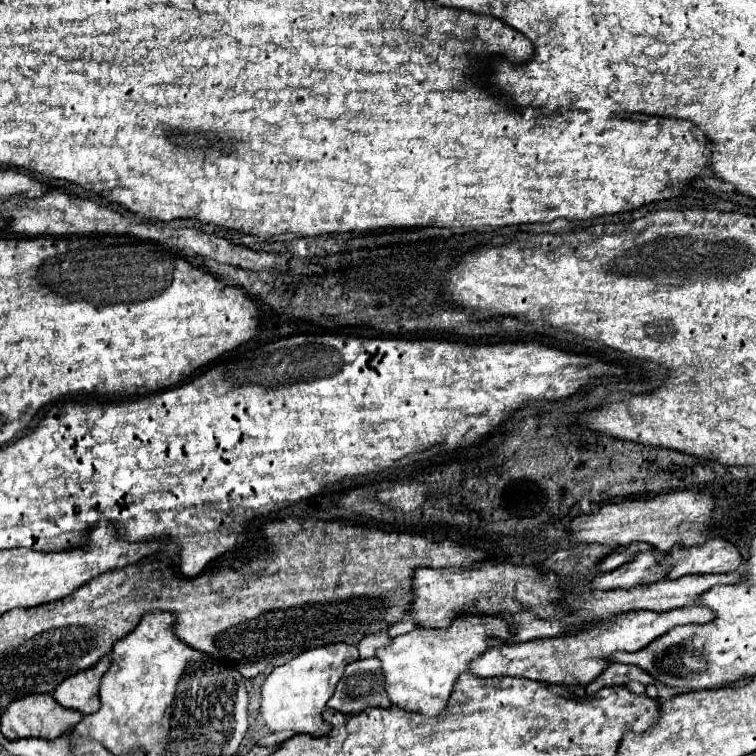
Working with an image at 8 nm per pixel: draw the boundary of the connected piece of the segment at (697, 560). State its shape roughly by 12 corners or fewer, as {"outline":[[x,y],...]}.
{"outline":[[723,538],[691,548],[674,546],[663,558],[667,578],[729,574],[739,550]]}

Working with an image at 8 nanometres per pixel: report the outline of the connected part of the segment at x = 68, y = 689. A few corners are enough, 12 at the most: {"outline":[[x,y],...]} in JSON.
{"outline":[[101,664],[69,676],[55,690],[63,708],[99,710]]}

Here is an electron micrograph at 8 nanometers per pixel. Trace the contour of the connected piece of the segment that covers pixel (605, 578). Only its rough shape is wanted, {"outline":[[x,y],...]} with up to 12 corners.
{"outline":[[653,552],[589,582],[591,590],[633,588],[663,580]]}

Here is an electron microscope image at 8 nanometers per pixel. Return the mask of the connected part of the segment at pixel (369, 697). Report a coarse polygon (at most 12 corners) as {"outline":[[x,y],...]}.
{"outline":[[379,660],[345,668],[327,706],[359,714],[391,706]]}

